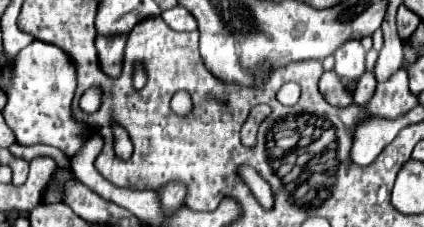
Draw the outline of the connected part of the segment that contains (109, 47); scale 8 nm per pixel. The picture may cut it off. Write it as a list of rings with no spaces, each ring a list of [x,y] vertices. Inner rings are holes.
[[[127,34],[115,36],[97,36],[97,50],[99,50],[99,64],[109,76],[119,76],[123,70],[123,52],[127,44]]]

